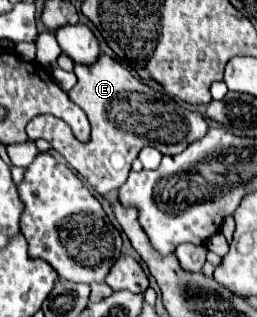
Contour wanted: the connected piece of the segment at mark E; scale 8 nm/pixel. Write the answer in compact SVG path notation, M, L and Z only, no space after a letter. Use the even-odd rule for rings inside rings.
M102 55L94 65L76 65L74 73L78 83L68 95L82 107L92 123L90 141L80 143L70 127L52 115L34 117L26 127L26 135L30 141L46 139L100 195L108 195L112 189L118 189L118 185L126 183L132 161L144 147L154 147L162 155L178 155L208 133L208 121L198 111L190 111L166 93L150 89L130 69L108 55Z

